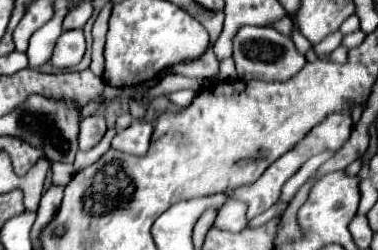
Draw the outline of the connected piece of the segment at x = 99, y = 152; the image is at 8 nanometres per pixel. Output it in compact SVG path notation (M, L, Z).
M115 128L108 129L102 140L88 151L78 151L73 163L75 171L79 171L97 162L111 147L111 141L116 135Z

